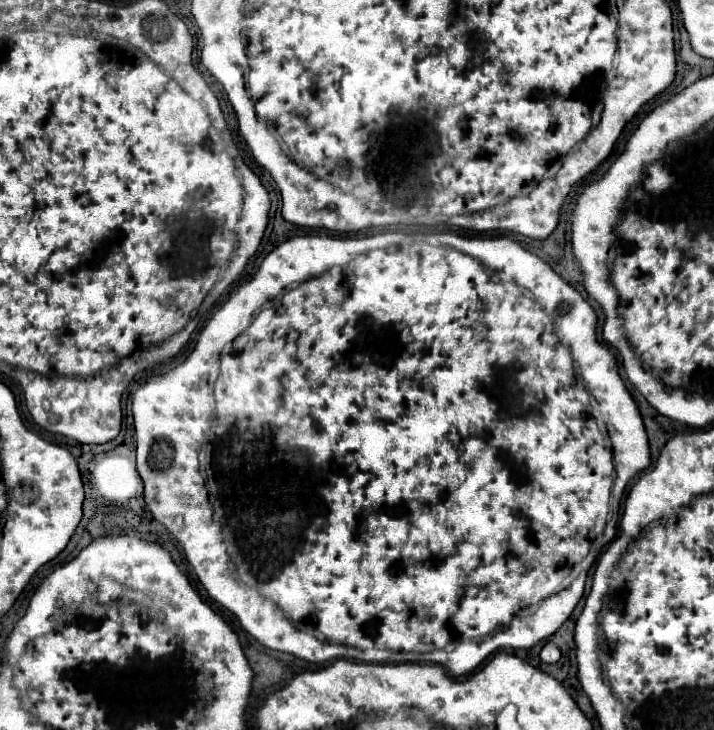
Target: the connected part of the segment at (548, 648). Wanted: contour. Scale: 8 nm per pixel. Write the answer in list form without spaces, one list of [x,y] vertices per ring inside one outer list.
[[[546,642],[546,646],[544,646],[542,652],[540,652],[540,658],[542,658],[542,662],[554,664],[554,662],[560,658],[560,650],[558,650],[558,646],[556,646],[554,642]]]

